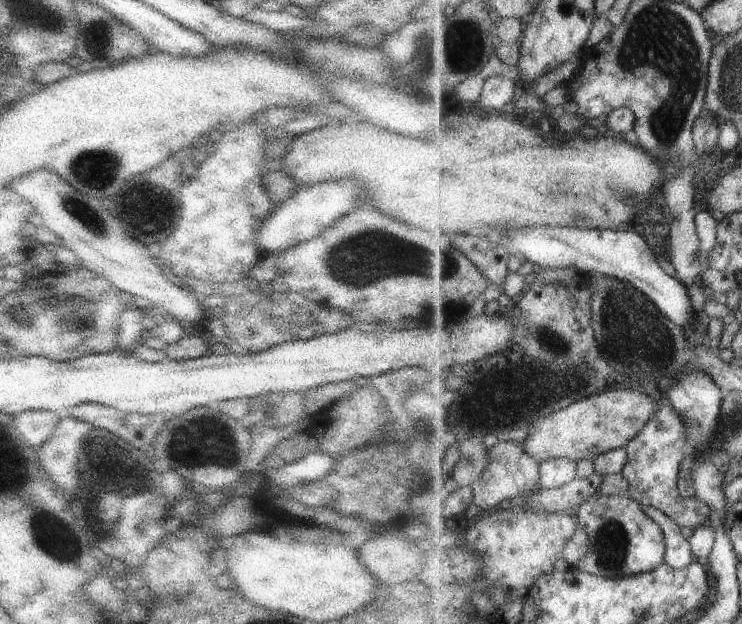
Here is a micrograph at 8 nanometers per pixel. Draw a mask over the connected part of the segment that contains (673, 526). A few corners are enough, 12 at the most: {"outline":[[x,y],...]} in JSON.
{"outline":[[642,505],[662,527],[665,563],[676,570],[695,559],[689,539],[675,520]]}

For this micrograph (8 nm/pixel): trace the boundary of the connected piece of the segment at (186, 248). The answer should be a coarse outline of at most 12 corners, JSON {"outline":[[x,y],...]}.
{"outline":[[226,131],[155,250],[181,280],[247,279],[277,206],[265,139]]}

